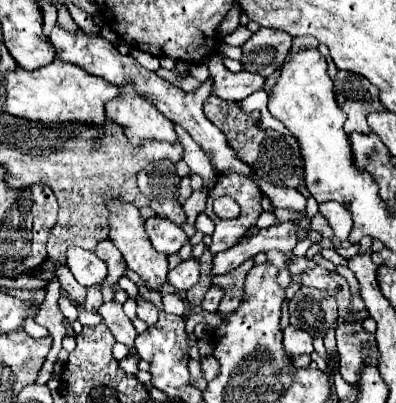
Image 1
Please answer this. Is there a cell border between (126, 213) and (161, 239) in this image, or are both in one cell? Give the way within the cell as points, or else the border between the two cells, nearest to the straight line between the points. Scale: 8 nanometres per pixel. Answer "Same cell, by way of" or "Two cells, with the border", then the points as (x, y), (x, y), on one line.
Two cells, with the border (145, 219), (145, 229), (148, 233), (149, 239), (151, 240), (152, 246), (158, 252), (161, 252), (162, 254), (166, 254), (166, 256), (168, 256)

